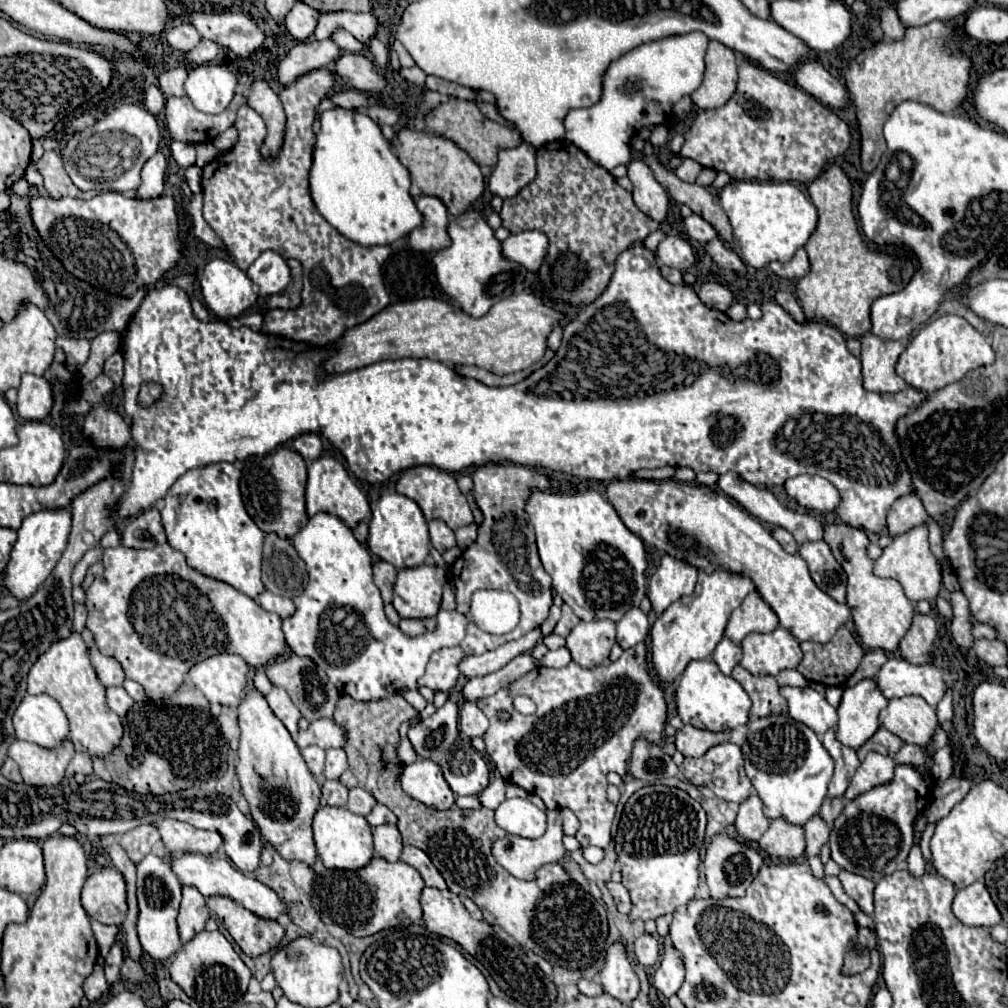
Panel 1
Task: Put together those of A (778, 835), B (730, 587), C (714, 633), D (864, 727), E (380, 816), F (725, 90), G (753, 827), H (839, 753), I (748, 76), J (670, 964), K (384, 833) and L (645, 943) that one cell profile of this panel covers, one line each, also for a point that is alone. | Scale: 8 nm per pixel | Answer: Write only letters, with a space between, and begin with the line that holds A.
A
B C
D
E
F
G
H
I
J
K
L

